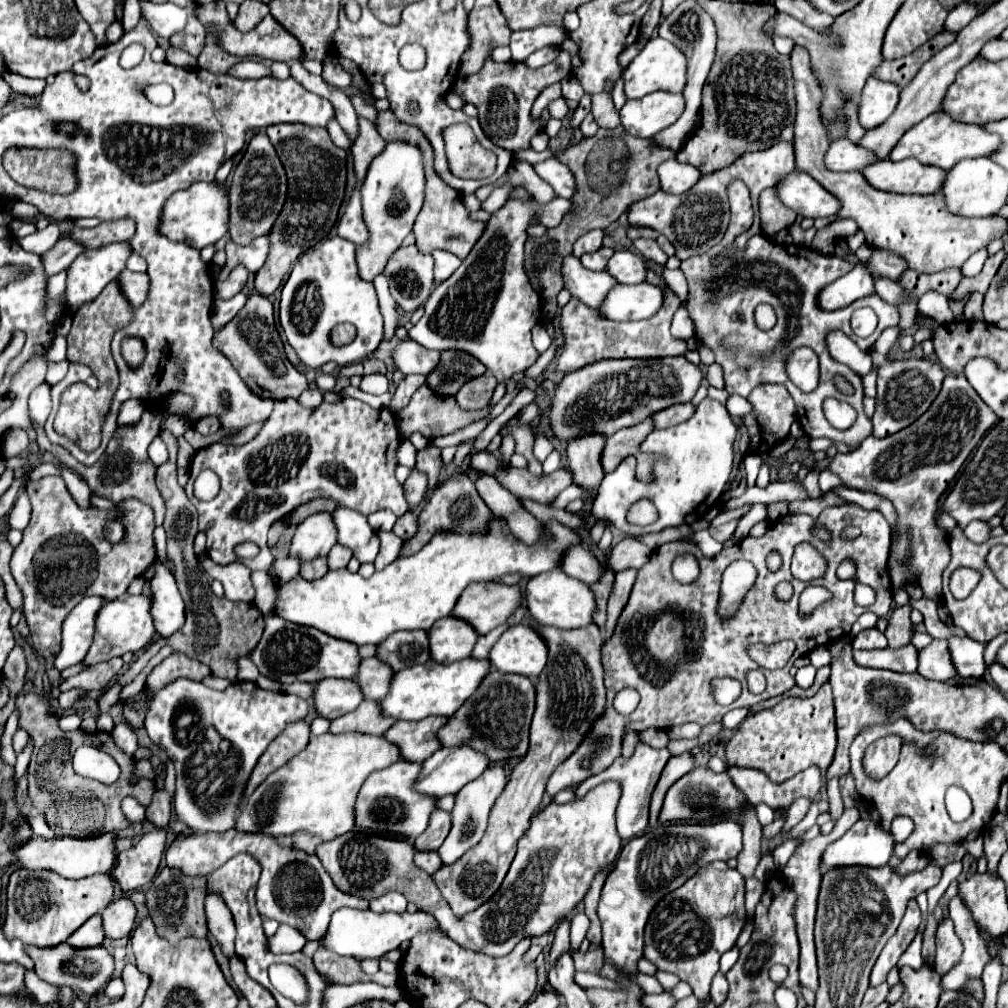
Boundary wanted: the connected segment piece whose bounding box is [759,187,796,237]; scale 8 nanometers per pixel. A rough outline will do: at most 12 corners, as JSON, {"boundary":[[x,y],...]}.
{"boundary":[[775,187],[759,197],[764,233],[788,227],[796,219],[780,203]]}

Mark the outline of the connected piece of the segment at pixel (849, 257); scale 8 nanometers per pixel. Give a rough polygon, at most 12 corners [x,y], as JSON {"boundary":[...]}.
{"boundary":[[854,253],[852,271],[826,285],[818,303],[826,311],[842,309],[874,291],[870,271]]}

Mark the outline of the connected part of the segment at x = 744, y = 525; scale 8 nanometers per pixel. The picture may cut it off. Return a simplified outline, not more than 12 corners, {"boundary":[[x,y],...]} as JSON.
{"boundary":[[754,505],[738,523],[734,541],[766,521],[766,505]]}

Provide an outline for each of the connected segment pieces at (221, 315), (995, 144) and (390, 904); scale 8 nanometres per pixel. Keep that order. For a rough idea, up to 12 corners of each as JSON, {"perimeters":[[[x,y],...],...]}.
{"perimeters":[[[248,295],[216,299],[214,329],[226,325],[246,303]],[[934,111],[912,125],[890,159],[952,169],[1002,147],[982,125]],[[388,891],[370,899],[372,911],[406,911],[406,897]]]}

